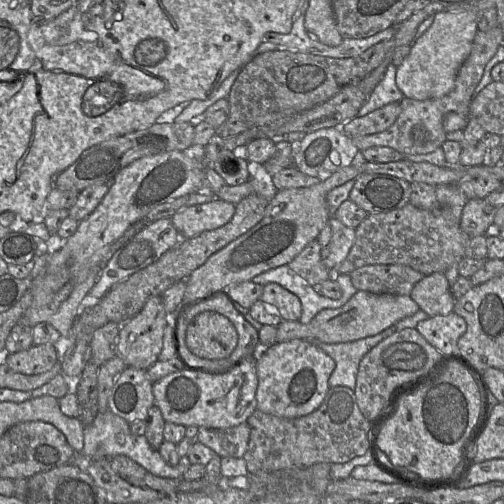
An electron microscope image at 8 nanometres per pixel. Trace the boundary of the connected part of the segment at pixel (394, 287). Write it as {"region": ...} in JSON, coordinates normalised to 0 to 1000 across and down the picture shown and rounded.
{"region":[[[796,524],[728,526],[692,546],[708,577],[804,587],[813,587],[821,565],[843,548]]]}

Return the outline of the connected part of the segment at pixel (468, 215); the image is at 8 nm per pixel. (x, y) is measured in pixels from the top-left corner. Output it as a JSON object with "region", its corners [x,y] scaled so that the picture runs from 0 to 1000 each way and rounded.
{"region":[[[962,395],[929,397],[913,437],[915,456],[933,472],[968,466],[980,452],[984,417]]]}

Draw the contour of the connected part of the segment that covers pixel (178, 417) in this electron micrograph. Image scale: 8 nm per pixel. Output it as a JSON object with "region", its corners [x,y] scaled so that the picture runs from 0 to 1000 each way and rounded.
{"region":[[[508,704],[486,708],[442,744],[415,744],[363,730],[304,760],[304,782],[327,837],[367,847],[458,849],[488,837],[510,812],[510,766]]]}

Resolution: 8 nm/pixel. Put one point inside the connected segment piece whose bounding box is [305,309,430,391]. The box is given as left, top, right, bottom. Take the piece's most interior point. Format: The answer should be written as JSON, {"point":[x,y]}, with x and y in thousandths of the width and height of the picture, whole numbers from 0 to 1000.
{"point":[688,706]}

